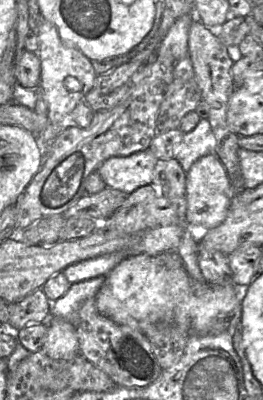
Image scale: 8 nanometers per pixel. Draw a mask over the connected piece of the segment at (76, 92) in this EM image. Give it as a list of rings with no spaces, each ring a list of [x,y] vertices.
[[[43,18],[41,19],[41,21],[38,24],[38,37],[39,37],[39,50],[38,50],[37,54],[38,54],[39,58],[40,58],[40,90],[41,90],[41,93],[42,93],[42,96],[43,96],[45,102],[47,103],[47,109],[48,109],[47,119],[48,119],[48,122],[47,122],[47,126],[46,126],[45,130],[43,131],[43,133],[40,136],[36,136],[36,141],[37,141],[37,144],[38,144],[39,148],[41,149],[41,152],[42,152],[42,155],[43,155],[43,162],[44,162],[44,157],[51,150],[52,145],[55,142],[55,140],[58,137],[58,135],[65,128],[67,128],[69,125],[74,124],[74,123],[71,123],[71,113],[75,109],[77,104],[84,100],[84,97],[86,96],[86,94],[93,87],[93,85],[95,83],[95,80],[96,80],[98,75],[94,71],[94,68],[92,66],[91,60],[87,56],[85,56],[79,49],[77,49],[77,48],[75,48],[73,46],[69,46],[69,45],[65,44],[62,41],[62,39],[60,38],[58,30],[55,27],[55,25],[52,24],[51,22],[43,19]]]

